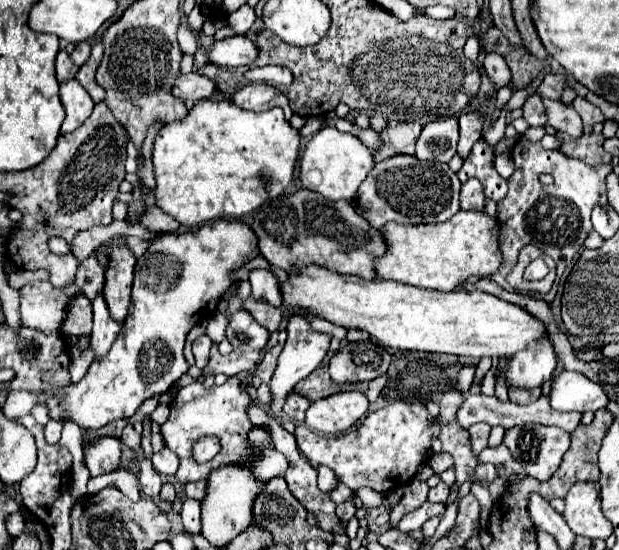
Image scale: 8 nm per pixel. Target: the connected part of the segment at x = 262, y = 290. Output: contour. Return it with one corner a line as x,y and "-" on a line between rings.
253,270
249,276
251,288
253,288
253,298
257,300
267,300
273,306
279,306
283,302
281,296
281,284
277,280
277,276
271,270

